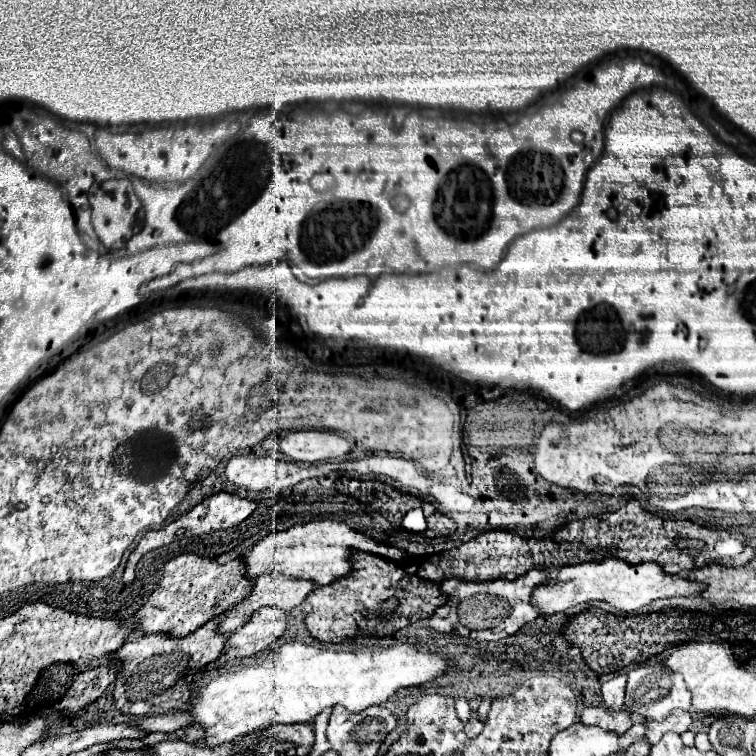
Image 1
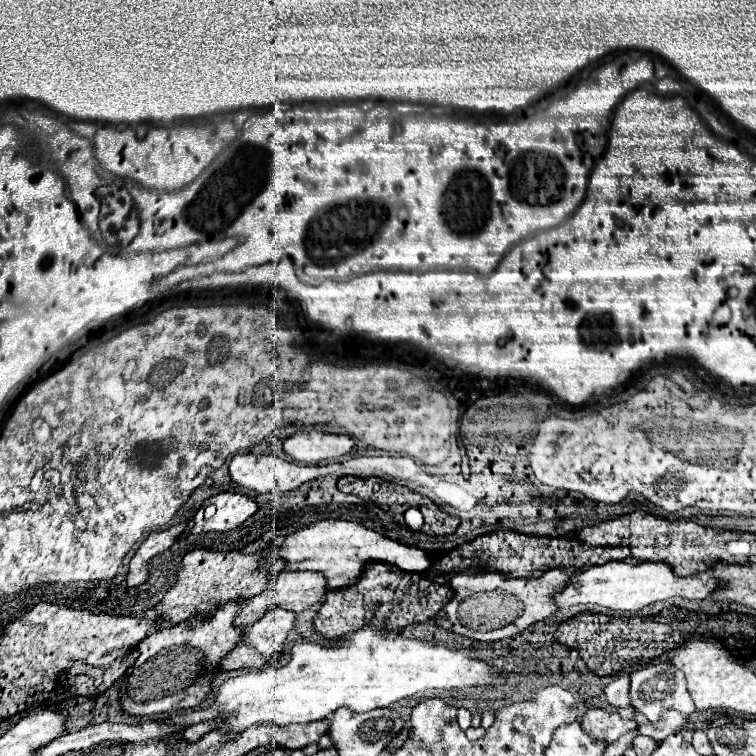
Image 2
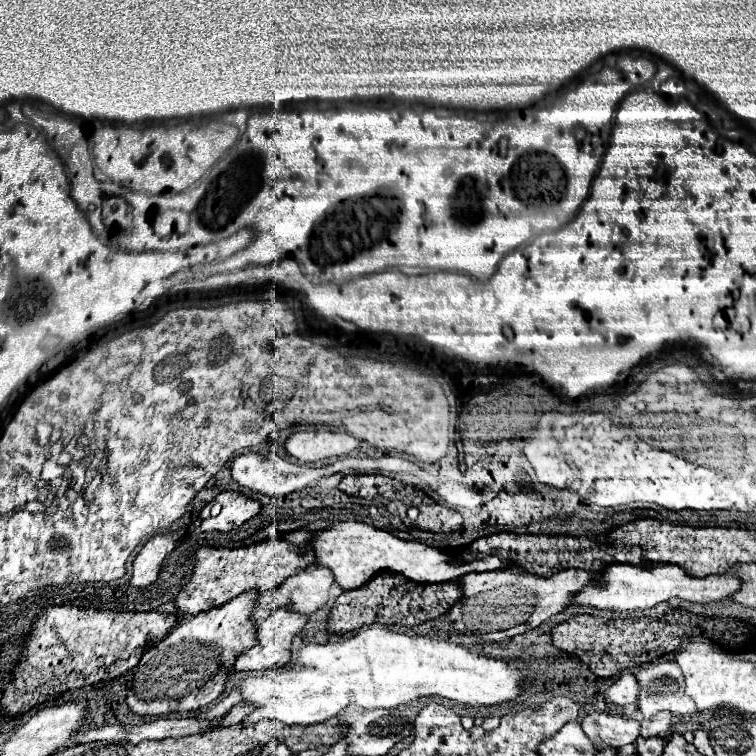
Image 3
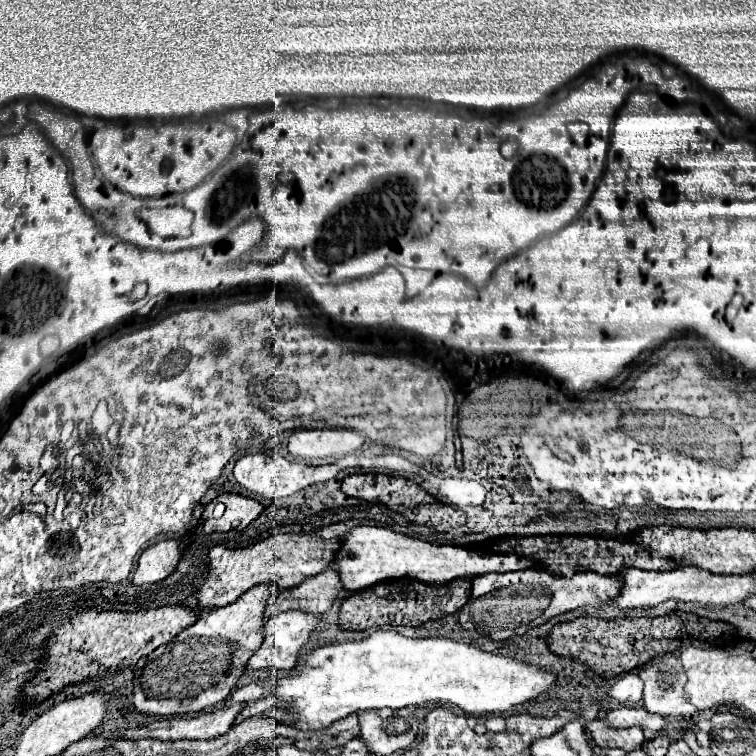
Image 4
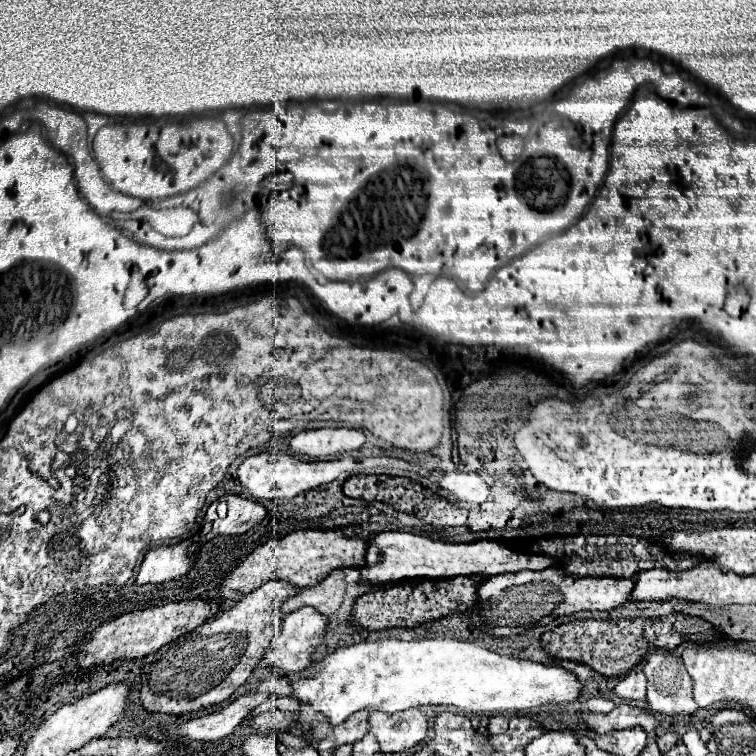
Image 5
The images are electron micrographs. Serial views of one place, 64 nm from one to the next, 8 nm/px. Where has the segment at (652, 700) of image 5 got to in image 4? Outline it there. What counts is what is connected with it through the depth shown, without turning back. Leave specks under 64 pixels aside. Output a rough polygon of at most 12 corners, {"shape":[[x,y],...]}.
{"shape":[[678,656],[640,668],[644,708],[662,716],[692,716]]}

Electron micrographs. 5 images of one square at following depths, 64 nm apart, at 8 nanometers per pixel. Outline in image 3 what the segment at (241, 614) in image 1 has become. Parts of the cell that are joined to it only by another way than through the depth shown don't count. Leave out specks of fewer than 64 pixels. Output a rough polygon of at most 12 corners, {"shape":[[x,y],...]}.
{"shape":[[320,566],[288,576],[258,596],[250,618],[276,608],[312,614],[328,602],[332,572]]}

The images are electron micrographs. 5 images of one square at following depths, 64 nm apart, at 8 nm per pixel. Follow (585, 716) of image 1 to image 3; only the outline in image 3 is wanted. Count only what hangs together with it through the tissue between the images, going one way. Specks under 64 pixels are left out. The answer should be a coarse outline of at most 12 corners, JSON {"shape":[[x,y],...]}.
{"shape":[[590,712],[584,734],[598,750],[636,742],[640,724],[618,714]]}

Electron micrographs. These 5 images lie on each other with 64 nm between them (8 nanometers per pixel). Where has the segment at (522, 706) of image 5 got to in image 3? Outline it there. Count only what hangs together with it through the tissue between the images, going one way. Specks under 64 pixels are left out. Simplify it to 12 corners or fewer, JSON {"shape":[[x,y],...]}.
{"shape":[[370,626],[242,678],[240,726],[420,696],[496,706],[524,674]]}

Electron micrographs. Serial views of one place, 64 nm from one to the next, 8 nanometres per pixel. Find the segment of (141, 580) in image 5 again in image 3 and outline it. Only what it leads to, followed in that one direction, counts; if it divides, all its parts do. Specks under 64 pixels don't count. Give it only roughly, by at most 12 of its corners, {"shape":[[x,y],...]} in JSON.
{"shape":[[178,532],[152,536],[134,558],[130,586],[148,586]]}

